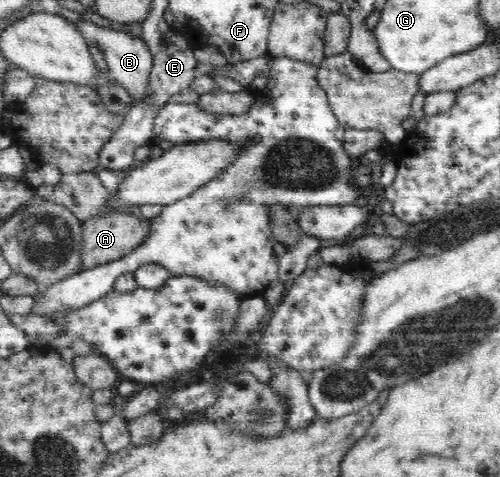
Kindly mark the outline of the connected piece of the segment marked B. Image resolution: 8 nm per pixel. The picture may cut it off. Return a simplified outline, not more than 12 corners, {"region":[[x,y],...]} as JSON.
{"region":[[73,23],[103,49],[109,73],[135,102],[149,96],[150,48],[123,31]]}

